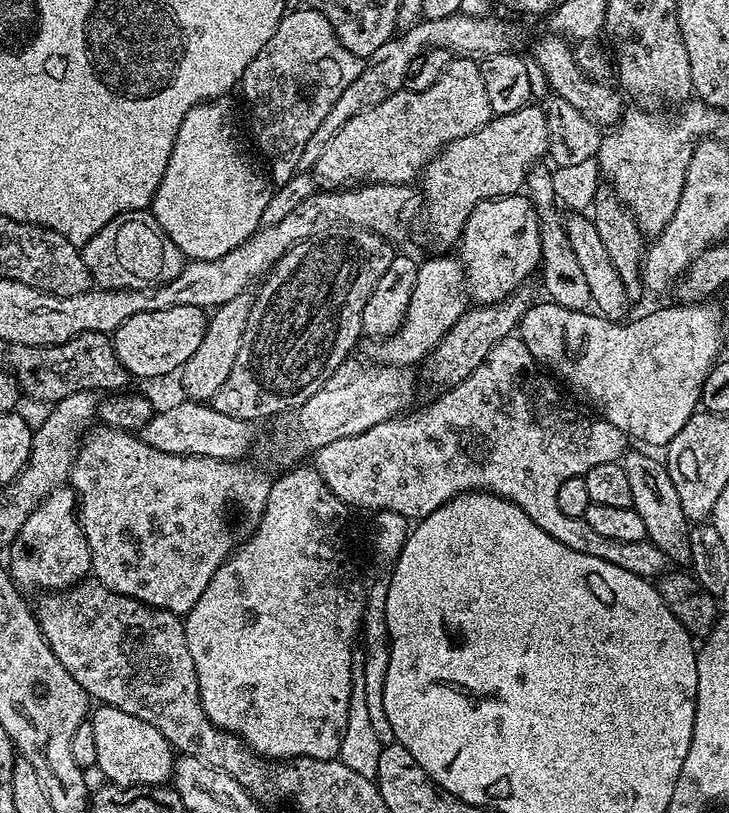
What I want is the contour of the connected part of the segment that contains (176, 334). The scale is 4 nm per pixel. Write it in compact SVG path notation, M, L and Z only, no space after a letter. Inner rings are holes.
M170 306L166 310L150 310L142 314L134 314L134 318L126 318L122 326L111 333L112 345L126 366L129 377L141 376L144 380L152 380L155 376L168 376L175 373L198 350L202 342L202 334L206 334L208 316L205 309L198 306Z

